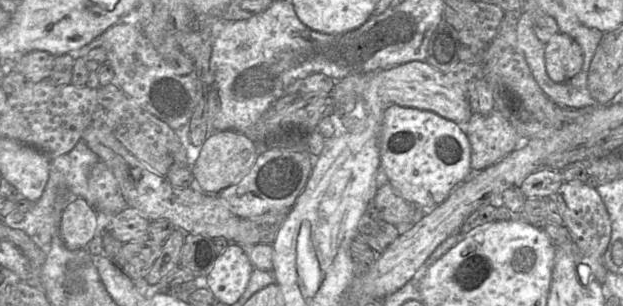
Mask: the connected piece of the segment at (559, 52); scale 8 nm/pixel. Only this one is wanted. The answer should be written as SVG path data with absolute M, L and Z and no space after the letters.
M561 32L545 44L545 68L555 83L564 83L576 76L583 64L581 48L574 39Z

